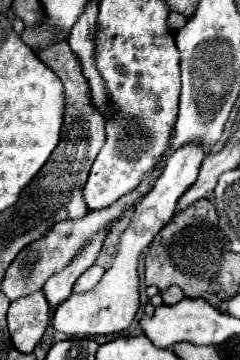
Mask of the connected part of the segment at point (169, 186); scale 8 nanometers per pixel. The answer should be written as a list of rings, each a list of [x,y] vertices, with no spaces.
[[[186,144],[178,150],[174,150],[170,154],[170,158],[166,158],[166,166],[164,166],[162,174],[158,176],[156,184],[136,204],[136,208],[132,212],[132,218],[130,218],[130,224],[120,236],[118,252],[114,256],[112,266],[104,274],[104,268],[94,264],[76,280],[74,292],[84,292],[84,294],[72,294],[66,302],[62,302],[56,308],[54,318],[52,318],[54,330],[64,332],[68,336],[98,336],[98,334],[106,336],[106,334],[122,332],[132,324],[132,320],[134,320],[134,316],[140,308],[140,292],[138,292],[138,288],[140,288],[140,278],[138,278],[140,254],[148,248],[148,244],[154,240],[154,236],[174,216],[176,202],[198,178],[202,158],[204,158],[204,150],[198,148],[196,144]]]

